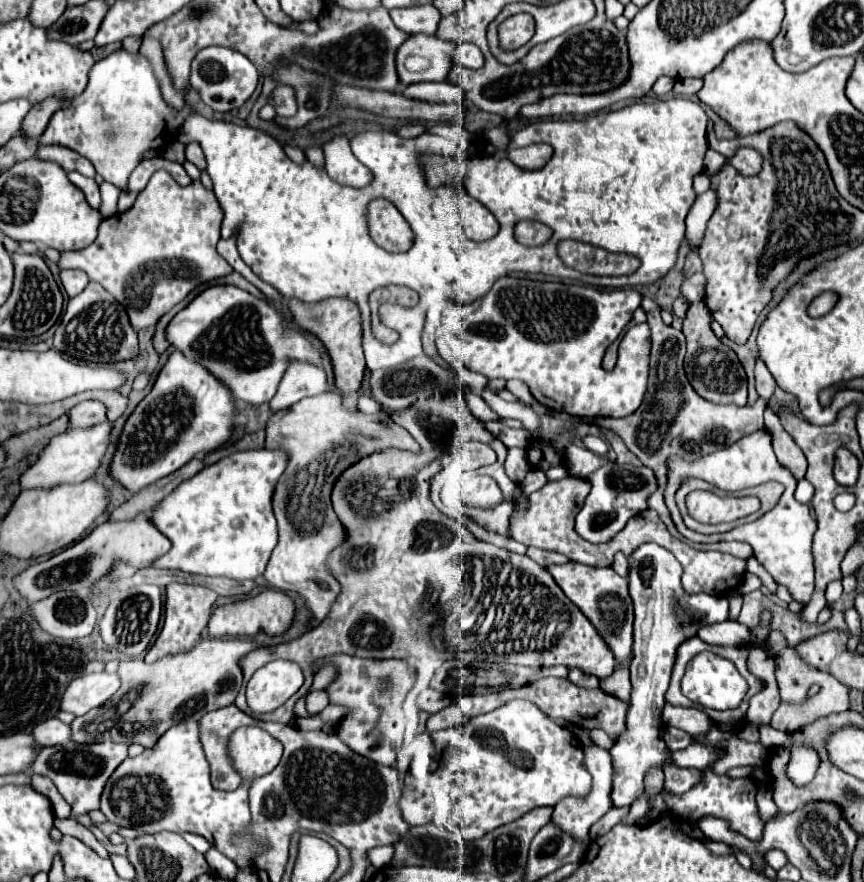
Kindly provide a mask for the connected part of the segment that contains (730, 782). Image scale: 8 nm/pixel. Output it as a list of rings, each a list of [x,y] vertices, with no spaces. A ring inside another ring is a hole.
[[[711,764],[711,768],[701,770],[701,780],[689,792],[685,792],[681,796],[667,796],[667,792],[663,792],[669,810],[673,810],[673,814],[677,814],[679,818],[691,820],[691,822],[697,822],[703,816],[723,818],[723,820],[731,822],[733,832],[743,834],[745,838],[749,838],[753,842],[757,838],[761,838],[761,826],[763,826],[763,820],[759,818],[757,804],[755,804],[755,794],[757,794],[755,778],[731,778],[727,774],[715,774],[713,764]]]

